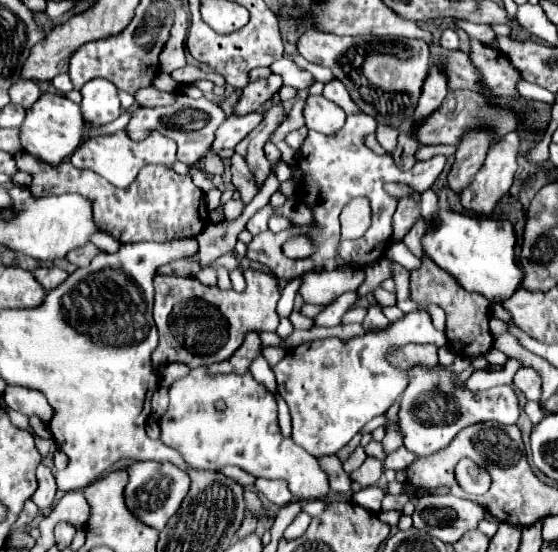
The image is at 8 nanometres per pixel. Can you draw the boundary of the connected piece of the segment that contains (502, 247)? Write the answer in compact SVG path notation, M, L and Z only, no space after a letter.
M444 213L444 219L438 219L428 233L422 239L424 245L424 253L438 263L440 267L444 267L444 271L448 271L450 275L456 277L456 281L466 289L466 291L476 291L480 295L484 295L490 303L502 303L506 301L510 295L516 293L516 289L520 289L522 281L524 281L524 269L518 265L516 261L516 233L510 221L502 221L502 219L492 219L492 217L468 217L468 215L458 215L458 213Z

